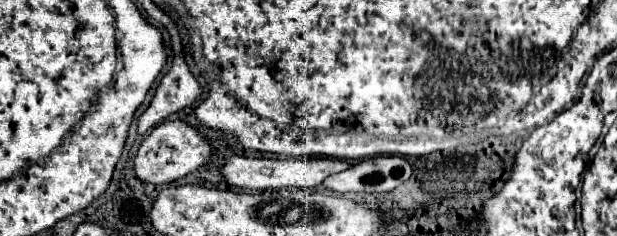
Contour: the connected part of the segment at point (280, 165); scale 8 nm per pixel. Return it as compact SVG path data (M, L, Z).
M230 156L220 168L222 178L236 188L244 190L270 190L270 188L316 188L330 174L342 172L350 166L340 158L246 158Z

